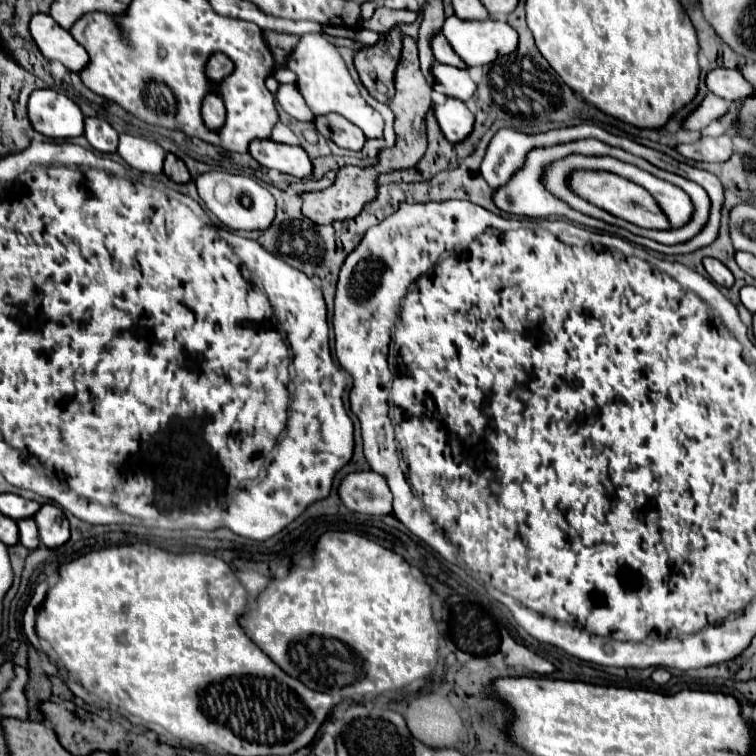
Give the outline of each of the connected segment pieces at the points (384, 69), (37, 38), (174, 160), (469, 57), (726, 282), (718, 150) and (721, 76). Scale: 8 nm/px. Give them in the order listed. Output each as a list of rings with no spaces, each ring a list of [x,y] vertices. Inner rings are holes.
[[[395,25],[389,33],[381,33],[381,39],[375,45],[365,45],[355,53],[355,69],[359,73],[365,89],[381,103],[387,103],[393,89],[393,73],[401,53],[401,31]]]
[[[45,13],[33,15],[29,31],[35,45],[49,61],[61,61],[69,71],[75,73],[79,73],[83,65],[87,65],[87,51],[71,37],[69,31],[63,31],[61,25],[53,21],[53,17]]]
[[[171,153],[165,157],[165,175],[175,183],[187,183],[191,179],[185,163]]]
[[[447,17],[443,23],[443,35],[447,37],[447,41],[453,50],[466,63],[467,67],[475,67],[475,65],[487,65],[491,61],[495,61],[499,55],[507,55],[517,47],[517,31],[505,23],[505,21],[463,21],[459,17]]]
[[[705,257],[703,259],[703,265],[705,265],[705,271],[709,273],[709,277],[717,285],[723,285],[723,287],[731,287],[733,285],[733,273],[721,261],[715,261],[711,257]]]
[[[729,135],[719,137],[701,137],[699,141],[691,145],[677,145],[677,151],[693,161],[705,161],[705,163],[721,163],[727,161],[733,153],[733,143]]]
[[[713,69],[705,77],[707,89],[727,101],[745,99],[751,95],[753,87],[743,79],[737,69]]]

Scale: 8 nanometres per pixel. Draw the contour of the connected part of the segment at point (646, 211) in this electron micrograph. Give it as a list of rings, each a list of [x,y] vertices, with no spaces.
[[[575,169],[575,171],[571,171],[567,185],[577,197],[581,197],[581,199],[597,205],[599,209],[603,209],[615,217],[621,217],[633,225],[639,225],[645,229],[669,229],[669,221],[663,215],[663,211],[659,209],[657,201],[643,187],[639,187],[639,185],[635,185],[635,183],[615,175],[615,173]]]

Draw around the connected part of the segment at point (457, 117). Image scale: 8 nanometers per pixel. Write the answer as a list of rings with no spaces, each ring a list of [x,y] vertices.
[[[447,99],[443,105],[433,105],[435,111],[435,119],[443,131],[443,135],[451,141],[451,143],[459,143],[463,141],[471,129],[473,129],[473,113],[467,109],[465,103],[455,101],[455,99]]]

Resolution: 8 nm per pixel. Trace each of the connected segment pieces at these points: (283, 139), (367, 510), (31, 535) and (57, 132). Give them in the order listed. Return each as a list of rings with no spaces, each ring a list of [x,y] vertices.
[[[277,123],[275,127],[273,127],[273,135],[271,135],[271,139],[273,141],[277,141],[277,143],[289,143],[289,145],[299,145],[299,139],[297,139],[297,135],[287,127],[287,125],[283,125],[283,123]]]
[[[355,471],[343,477],[339,485],[339,497],[349,511],[365,515],[387,515],[391,513],[391,491],[385,479],[375,471]]]
[[[33,517],[21,519],[17,521],[17,525],[19,525],[19,543],[25,545],[27,549],[35,549],[39,545],[39,533],[37,533],[35,519]]]
[[[37,89],[29,97],[29,119],[35,131],[49,139],[83,135],[83,113],[69,97],[53,89]]]

